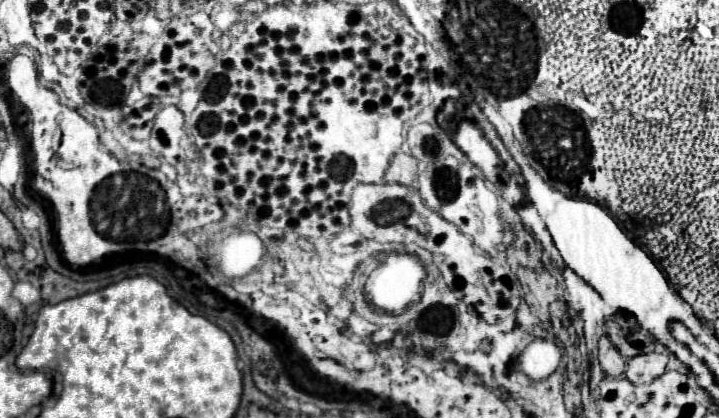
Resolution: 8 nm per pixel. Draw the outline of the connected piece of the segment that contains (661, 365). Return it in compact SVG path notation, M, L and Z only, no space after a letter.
M650 353L650 355L638 355L628 361L626 377L634 383L652 383L656 377L660 377L666 371L668 357L662 353Z

